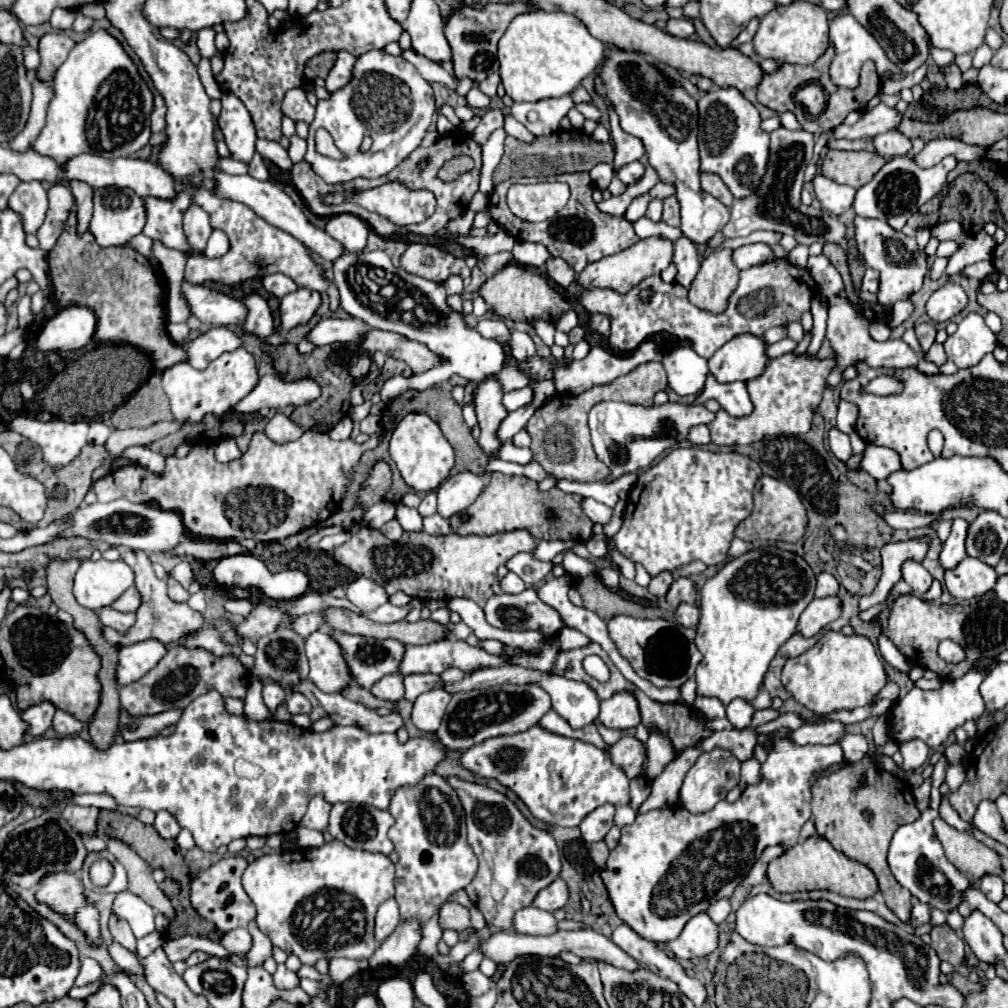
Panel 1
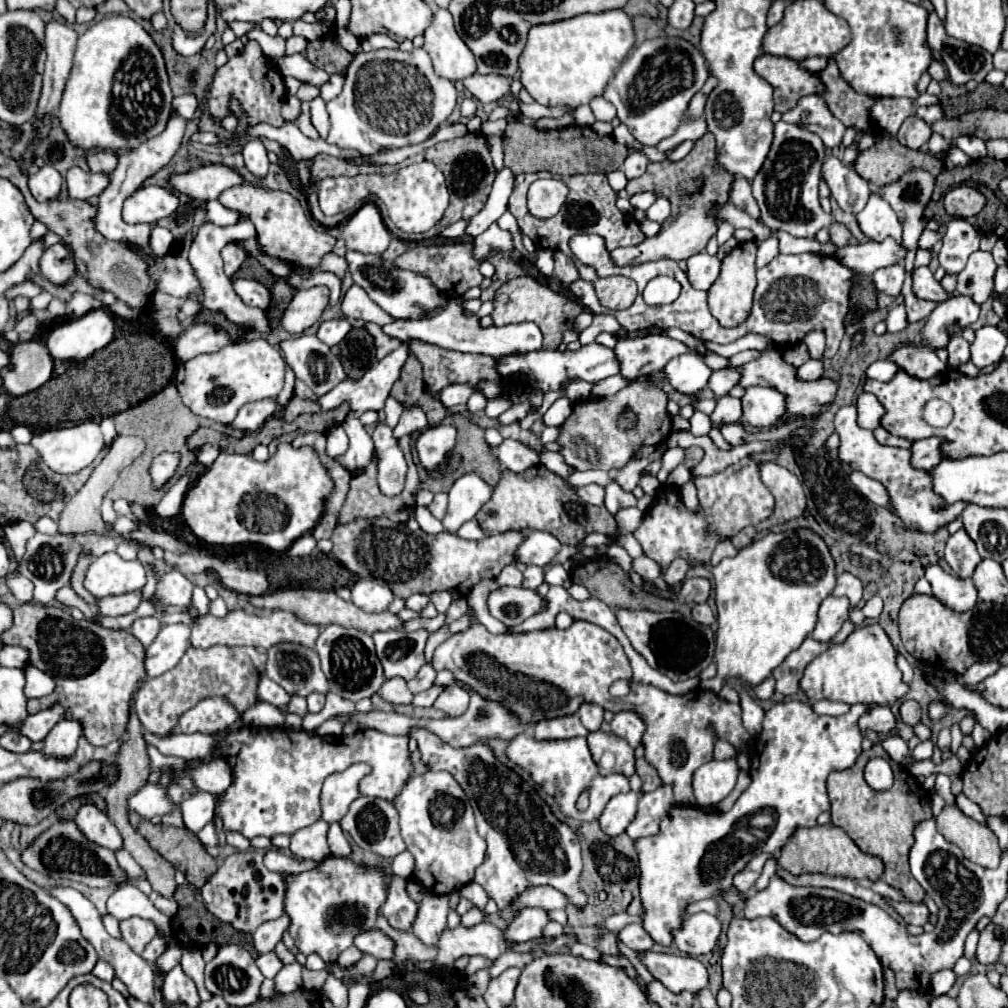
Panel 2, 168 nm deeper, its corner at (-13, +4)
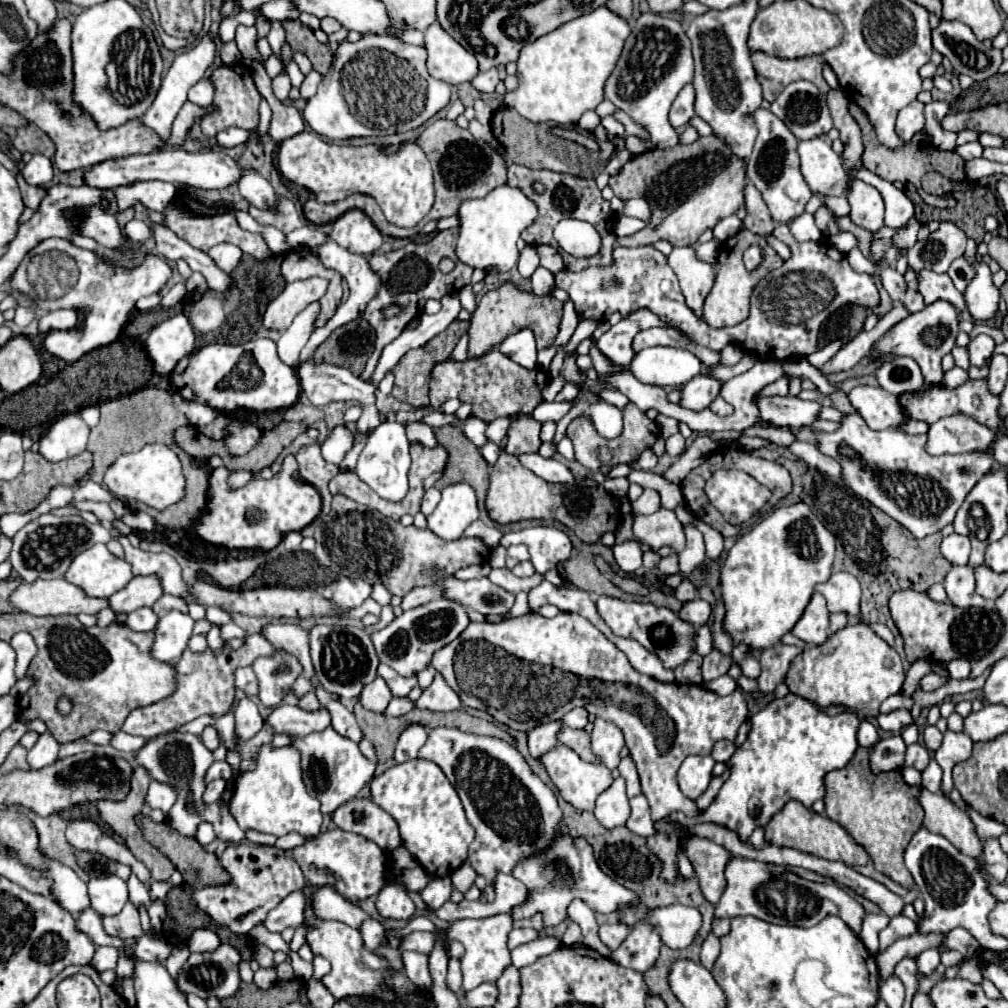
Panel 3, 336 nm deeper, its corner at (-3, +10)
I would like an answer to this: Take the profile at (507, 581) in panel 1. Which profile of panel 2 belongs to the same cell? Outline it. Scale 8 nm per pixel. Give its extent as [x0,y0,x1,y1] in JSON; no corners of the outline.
[523,566,543,590]

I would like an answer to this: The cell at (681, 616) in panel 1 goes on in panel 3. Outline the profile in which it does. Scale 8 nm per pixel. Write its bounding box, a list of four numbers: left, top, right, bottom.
[679,598,711,628]

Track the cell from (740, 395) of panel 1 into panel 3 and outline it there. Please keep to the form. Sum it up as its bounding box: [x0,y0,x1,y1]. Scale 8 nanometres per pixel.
[753,396,821,426]

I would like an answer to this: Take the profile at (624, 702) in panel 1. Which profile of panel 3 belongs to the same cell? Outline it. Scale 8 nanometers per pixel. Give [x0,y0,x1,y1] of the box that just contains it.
[591,718,625,770]

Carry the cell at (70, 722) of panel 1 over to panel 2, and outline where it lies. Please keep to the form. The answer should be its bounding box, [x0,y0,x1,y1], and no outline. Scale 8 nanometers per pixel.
[43,720,83,760]

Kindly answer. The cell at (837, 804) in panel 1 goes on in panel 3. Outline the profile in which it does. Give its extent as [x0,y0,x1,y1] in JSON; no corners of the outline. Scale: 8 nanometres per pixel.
[825,746,923,890]

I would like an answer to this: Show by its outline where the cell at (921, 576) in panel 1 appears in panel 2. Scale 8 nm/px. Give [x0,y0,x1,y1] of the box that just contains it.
[925,566,979,612]

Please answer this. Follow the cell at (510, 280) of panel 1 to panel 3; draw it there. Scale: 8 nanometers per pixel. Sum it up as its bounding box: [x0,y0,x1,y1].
[469,282,563,358]

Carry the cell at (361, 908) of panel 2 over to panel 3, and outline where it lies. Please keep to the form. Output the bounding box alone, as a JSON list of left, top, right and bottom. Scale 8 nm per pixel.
[303,902,395,1000]

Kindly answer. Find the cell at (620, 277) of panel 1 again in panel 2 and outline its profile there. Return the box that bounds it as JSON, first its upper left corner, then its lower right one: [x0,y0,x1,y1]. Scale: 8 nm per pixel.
[611,132,735,264]

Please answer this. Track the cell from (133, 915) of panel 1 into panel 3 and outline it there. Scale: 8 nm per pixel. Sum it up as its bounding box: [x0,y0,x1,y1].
[89,876,129,916]

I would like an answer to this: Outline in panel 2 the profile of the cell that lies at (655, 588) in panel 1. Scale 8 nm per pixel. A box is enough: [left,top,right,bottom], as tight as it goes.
[665,558,691,584]

